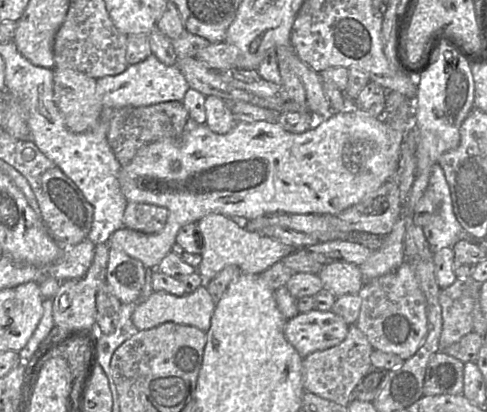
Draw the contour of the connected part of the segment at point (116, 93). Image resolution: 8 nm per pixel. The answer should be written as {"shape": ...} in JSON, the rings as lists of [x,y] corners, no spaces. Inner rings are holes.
{"shape":[[[153,53],[139,63],[128,65],[118,75],[105,76],[96,81],[102,95],[103,108],[143,107],[168,101],[183,102],[185,93],[190,88],[176,65],[163,64]]]}

